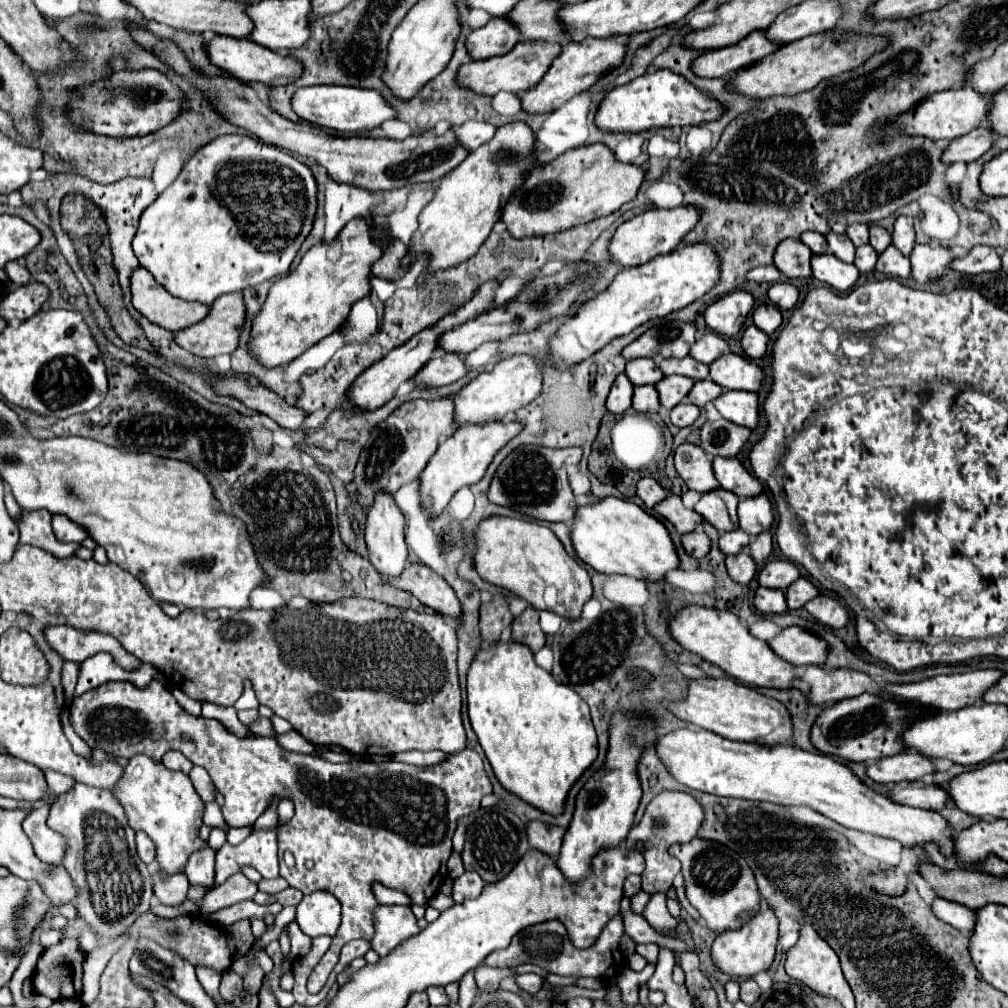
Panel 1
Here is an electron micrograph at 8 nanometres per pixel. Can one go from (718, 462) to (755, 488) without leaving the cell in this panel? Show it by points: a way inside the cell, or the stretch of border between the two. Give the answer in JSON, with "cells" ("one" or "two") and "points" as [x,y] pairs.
{"cells":"one","points":[[736,474]]}

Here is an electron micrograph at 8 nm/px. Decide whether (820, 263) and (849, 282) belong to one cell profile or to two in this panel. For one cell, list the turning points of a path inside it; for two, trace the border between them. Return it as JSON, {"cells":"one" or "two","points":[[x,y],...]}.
{"cells":"one","points":[[833,275]]}

